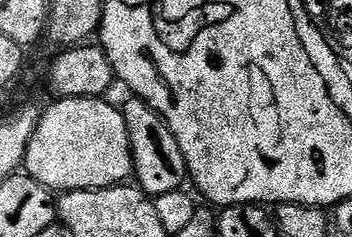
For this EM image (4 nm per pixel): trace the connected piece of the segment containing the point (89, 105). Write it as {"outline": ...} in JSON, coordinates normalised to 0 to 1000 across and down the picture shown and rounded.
{"outline":[[[162,414],[134,456],[122,456],[108,527],[97,544],[97,578],[85,578],[85,612],[74,629],[63,705],[111,772],[131,781],[151,814],[188,806],[284,806],[295,789],[327,789],[349,776],[352,755],[378,734],[375,633],[369,578],[358,561],[352,473],[338,447],[304,435],[304,414],[278,418],[173,418]]]}

